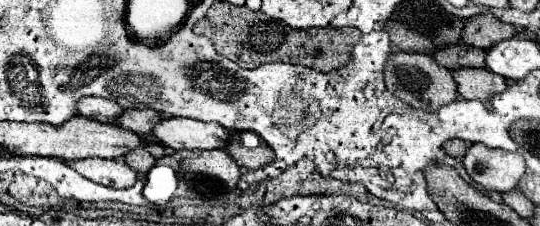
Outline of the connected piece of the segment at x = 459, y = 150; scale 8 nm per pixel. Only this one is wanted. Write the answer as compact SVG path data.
M450 139L450 141L446 141L444 143L444 151L450 155L450 157L456 157L456 159L464 159L464 155L466 155L466 143L464 141L460 141L460 139Z

